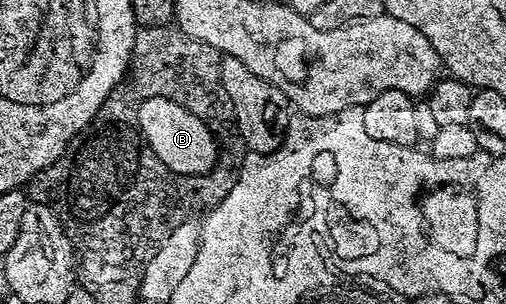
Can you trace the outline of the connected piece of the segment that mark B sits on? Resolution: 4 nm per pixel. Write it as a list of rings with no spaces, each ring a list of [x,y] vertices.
[[[151,97],[136,106],[136,127],[159,161],[171,171],[183,175],[206,175],[213,171],[219,154],[218,140],[207,123],[184,106],[165,97]]]

